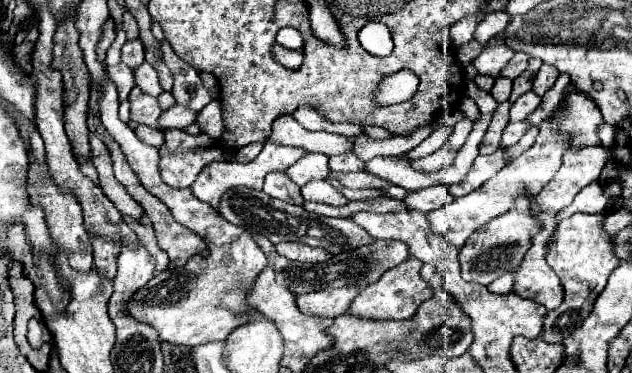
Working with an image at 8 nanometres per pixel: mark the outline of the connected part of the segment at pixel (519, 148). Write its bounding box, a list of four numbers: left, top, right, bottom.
[507,126,539,156]

